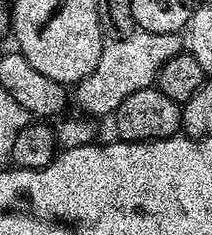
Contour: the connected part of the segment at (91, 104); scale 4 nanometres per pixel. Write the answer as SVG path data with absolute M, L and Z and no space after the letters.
M136 29L133 36L116 42L108 41L101 52L101 60L97 60L97 68L93 68L93 72L89 72L89 76L74 87L74 101L76 98L80 108L91 114L114 115L115 109L119 107L121 100L125 100L125 96L133 96L133 92L152 85L165 60L184 53L184 50L184 39L179 34L169 32Z

